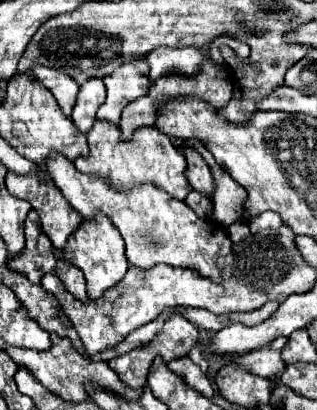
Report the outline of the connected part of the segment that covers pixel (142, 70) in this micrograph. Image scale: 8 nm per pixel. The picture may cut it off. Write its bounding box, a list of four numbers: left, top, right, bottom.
[97,57,149,123]

